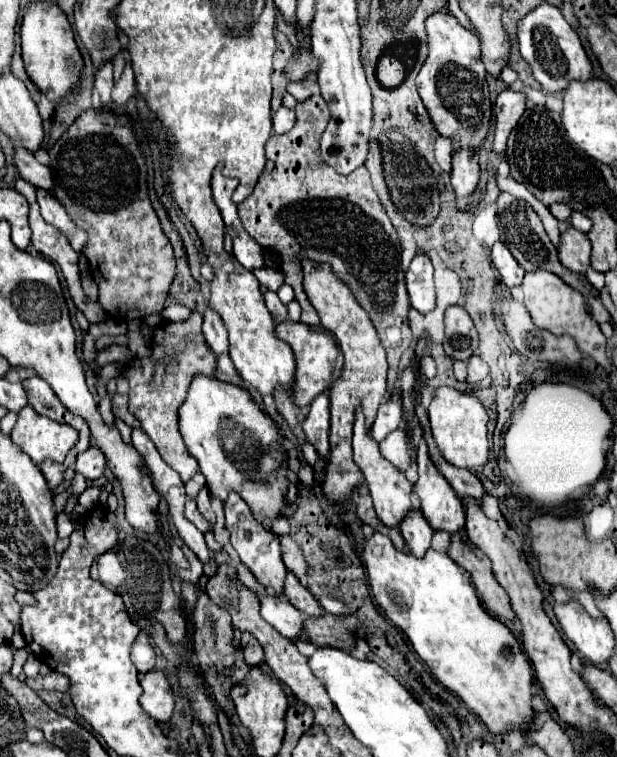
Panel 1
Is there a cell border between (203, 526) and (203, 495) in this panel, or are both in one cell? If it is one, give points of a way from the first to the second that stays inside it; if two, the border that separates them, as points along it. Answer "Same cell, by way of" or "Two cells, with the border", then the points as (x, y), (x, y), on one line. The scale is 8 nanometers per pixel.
Two cells, with the border (194, 499), (200, 514), (203, 514), (205, 519), (214, 525)

